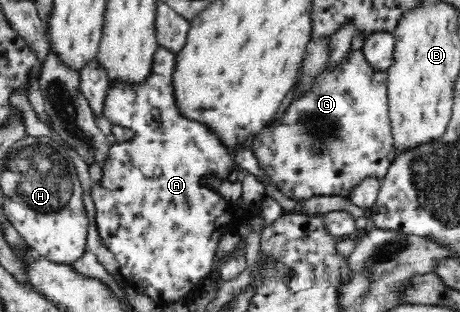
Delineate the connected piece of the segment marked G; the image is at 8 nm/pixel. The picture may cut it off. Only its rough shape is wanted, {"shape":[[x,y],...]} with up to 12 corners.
{"shape":[[328,61],[251,139],[290,199],[348,197],[397,154],[387,71]]}

